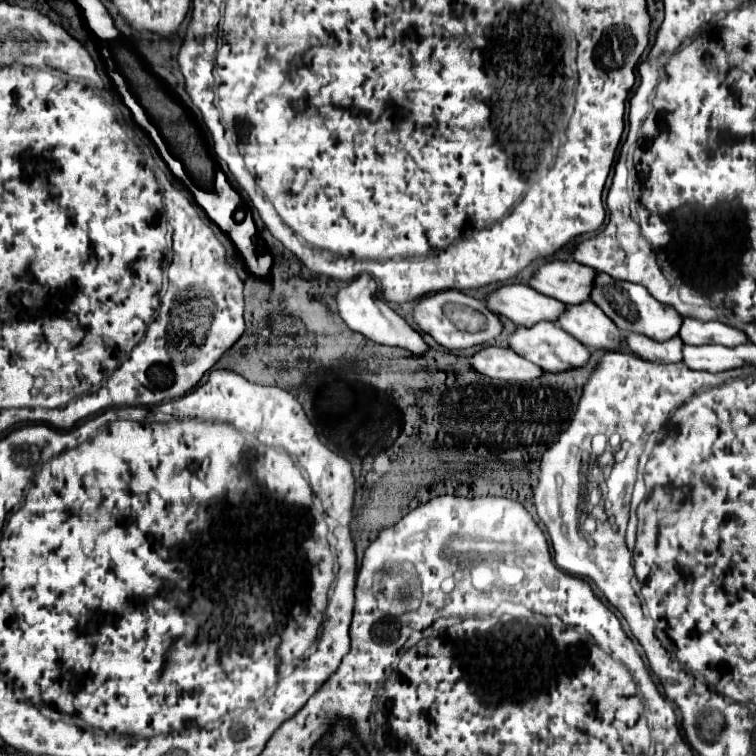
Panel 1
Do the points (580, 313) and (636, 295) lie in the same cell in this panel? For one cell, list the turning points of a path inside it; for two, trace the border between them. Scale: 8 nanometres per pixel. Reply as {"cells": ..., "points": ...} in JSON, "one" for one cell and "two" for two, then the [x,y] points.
{"cells":"two","points":[[590,301],[593,302],[593,304],[596,304],[599,308],[601,308],[601,310],[617,325],[617,328],[619,328],[619,330],[622,333]]}

